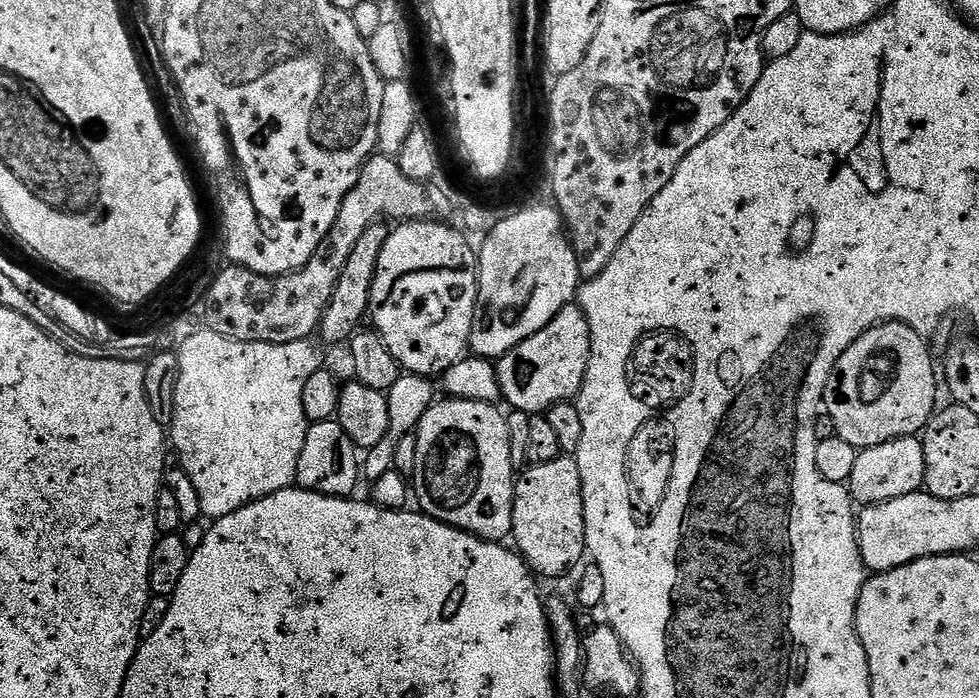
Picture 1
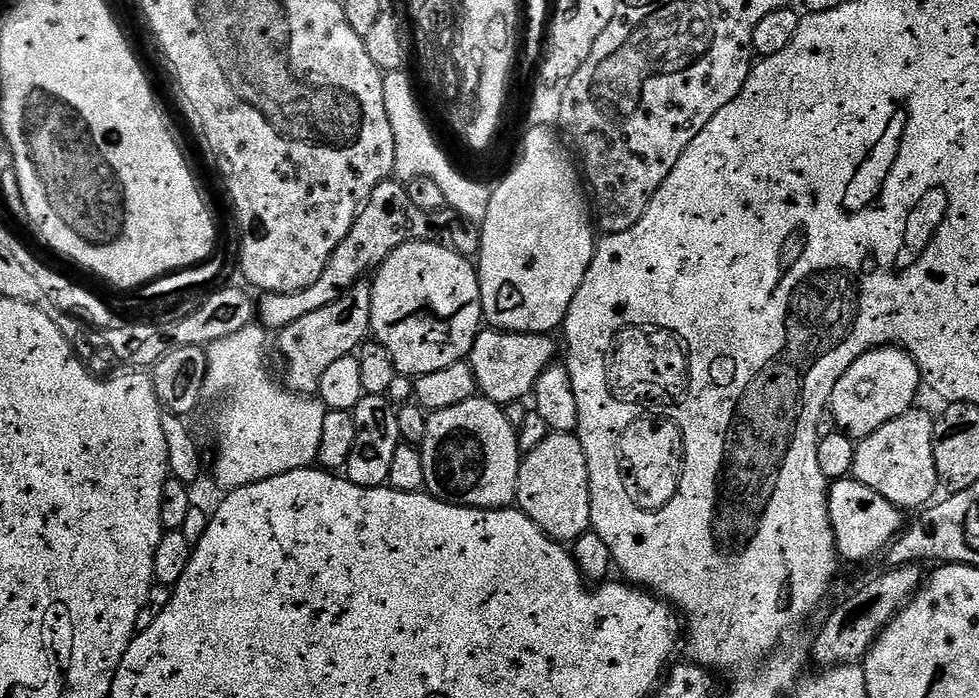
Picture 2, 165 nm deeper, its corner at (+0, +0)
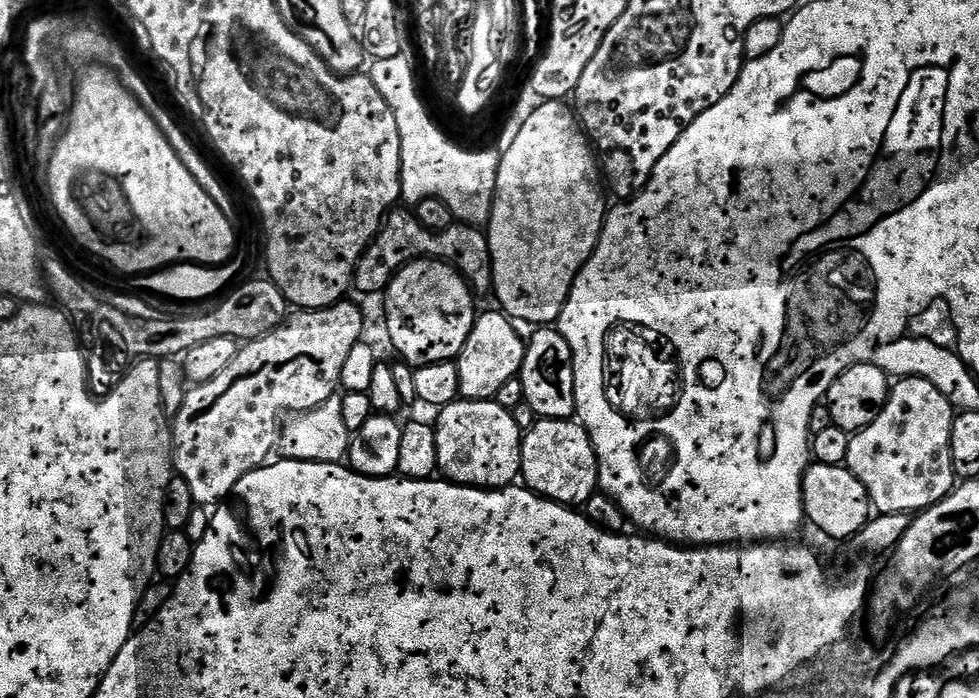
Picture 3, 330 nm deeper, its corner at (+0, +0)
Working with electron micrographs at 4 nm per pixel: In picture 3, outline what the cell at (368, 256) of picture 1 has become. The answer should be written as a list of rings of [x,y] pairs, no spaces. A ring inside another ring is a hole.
[[[341,302],[331,304],[329,308],[300,310],[295,315],[273,332],[245,343],[234,362],[230,362],[222,374],[210,378],[210,382],[189,387],[185,391],[182,408],[170,424],[172,467],[175,475],[181,476],[186,486],[190,486],[190,494],[194,494],[197,505],[216,506],[227,501],[243,476],[269,463],[271,456],[268,455],[277,451],[280,442],[280,415],[283,412],[309,412],[311,408],[317,408],[337,395],[342,365],[346,363],[350,350],[361,343],[363,314],[358,304]]]

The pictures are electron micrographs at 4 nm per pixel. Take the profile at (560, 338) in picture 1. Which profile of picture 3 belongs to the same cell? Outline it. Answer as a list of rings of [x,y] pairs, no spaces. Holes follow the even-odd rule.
[[[500,310],[495,312],[481,311],[477,315],[474,326],[470,330],[470,338],[466,338],[466,346],[462,346],[460,355],[456,360],[458,366],[458,386],[460,395],[465,400],[490,400],[495,398],[498,390],[506,385],[506,382],[517,379],[520,367],[524,361],[525,337],[516,333],[517,325]]]

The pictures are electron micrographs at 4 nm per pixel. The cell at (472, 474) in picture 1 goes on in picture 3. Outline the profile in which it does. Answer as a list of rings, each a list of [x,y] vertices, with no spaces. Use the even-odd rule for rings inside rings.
[[[461,398],[439,409],[437,416],[440,417],[434,420],[438,442],[436,467],[451,483],[489,490],[499,490],[517,483],[522,433],[511,411],[496,404],[495,399]]]

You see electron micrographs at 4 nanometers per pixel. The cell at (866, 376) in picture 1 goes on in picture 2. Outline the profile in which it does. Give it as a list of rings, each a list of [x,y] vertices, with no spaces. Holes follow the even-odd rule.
[[[899,346],[872,348],[838,378],[830,401],[837,429],[853,441],[864,440],[874,430],[886,426],[894,418],[906,414],[917,403],[916,391],[921,391],[920,371],[914,358]]]

